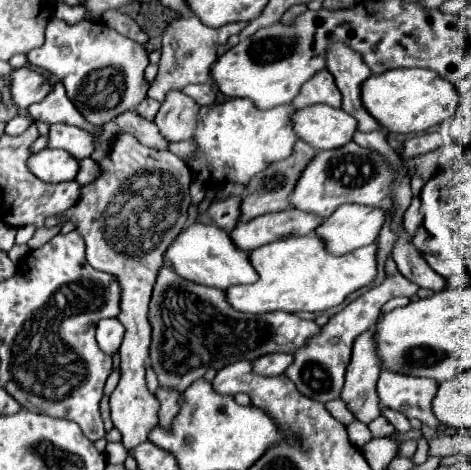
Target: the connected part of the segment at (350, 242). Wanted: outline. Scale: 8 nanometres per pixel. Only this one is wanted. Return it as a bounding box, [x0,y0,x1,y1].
[316,204,386,254]

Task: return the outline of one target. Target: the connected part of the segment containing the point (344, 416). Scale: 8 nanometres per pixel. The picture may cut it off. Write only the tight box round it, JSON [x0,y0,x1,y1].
[326,398,356,424]

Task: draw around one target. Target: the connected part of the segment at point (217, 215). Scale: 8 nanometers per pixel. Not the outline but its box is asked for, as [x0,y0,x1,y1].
[198,196,241,232]

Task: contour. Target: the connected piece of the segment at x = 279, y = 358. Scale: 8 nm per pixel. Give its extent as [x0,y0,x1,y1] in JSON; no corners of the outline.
[252,352,292,376]

